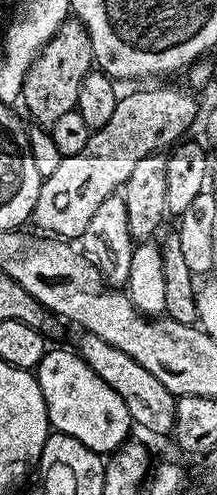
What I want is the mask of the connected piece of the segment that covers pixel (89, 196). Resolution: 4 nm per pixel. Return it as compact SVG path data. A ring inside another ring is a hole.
M139 89L136 93L123 93L109 123L92 132L89 143L85 143L81 152L63 157L61 163L57 163L57 171L43 178L33 214L33 225L39 228L36 230L59 239L82 238L85 226L89 219L93 219L97 207L101 207L109 195L122 190L133 167L137 167L141 159L174 146L194 123L199 105L195 102L196 94L186 92L179 89Z

